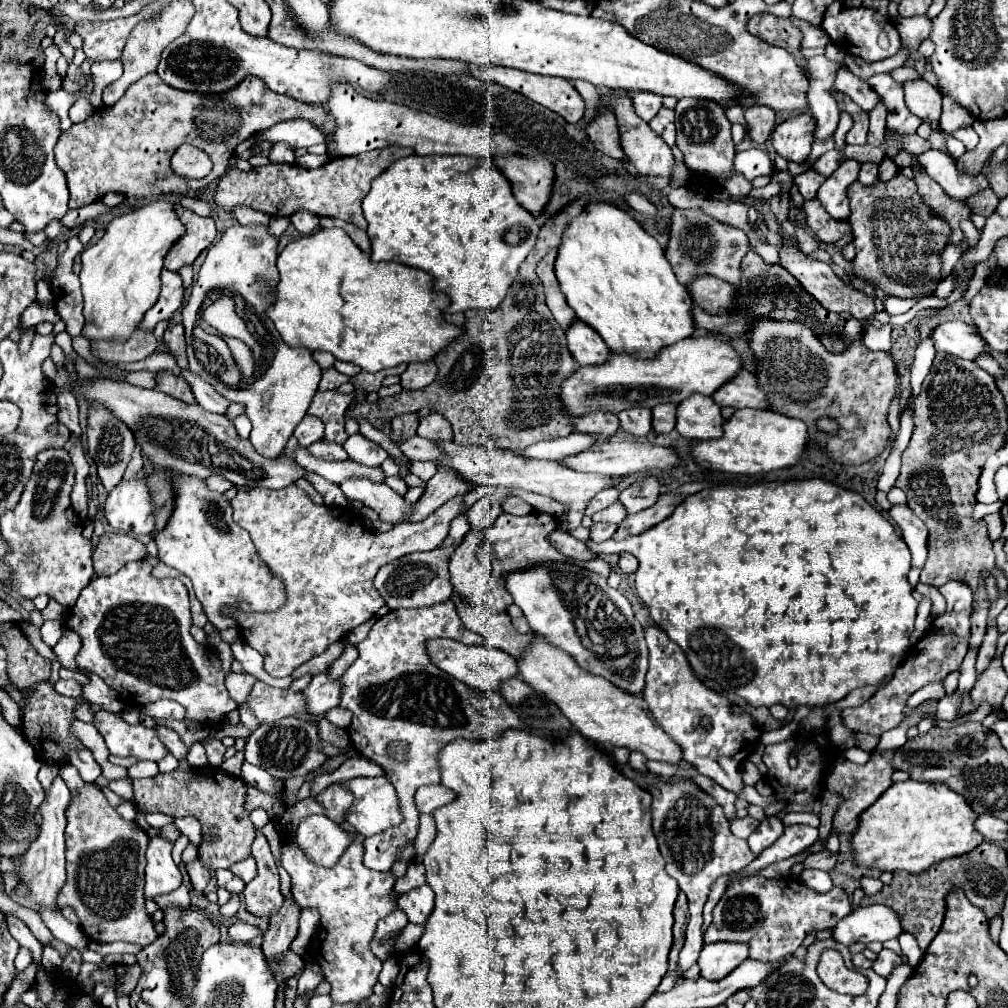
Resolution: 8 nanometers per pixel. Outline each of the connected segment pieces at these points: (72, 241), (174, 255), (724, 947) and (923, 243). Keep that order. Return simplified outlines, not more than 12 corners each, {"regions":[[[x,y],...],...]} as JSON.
{"regions":[[[77,236],[51,282],[55,310],[65,320],[69,336],[79,336],[85,324],[79,278],[73,260],[83,252]],[[175,204],[185,234],[167,252],[165,268],[191,266],[217,234],[213,218]],[[739,942],[705,944],[699,954],[701,976],[721,980],[749,952]],[[915,180],[849,186],[853,276],[933,296],[953,230]]]}

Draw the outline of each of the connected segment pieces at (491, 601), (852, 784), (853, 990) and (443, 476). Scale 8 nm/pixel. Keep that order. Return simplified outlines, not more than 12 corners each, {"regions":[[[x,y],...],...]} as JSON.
{"regions":[[[503,512],[489,528],[493,552],[485,606],[505,612],[513,598],[505,572],[563,558],[547,534],[557,518],[545,512]],[[889,752],[863,766],[833,764],[827,788],[843,802],[833,834],[853,834],[859,814],[893,782]],[[825,950],[817,972],[839,994],[865,994],[869,980],[845,966],[837,950]],[[437,472],[413,504],[407,522],[425,520],[469,484]]]}

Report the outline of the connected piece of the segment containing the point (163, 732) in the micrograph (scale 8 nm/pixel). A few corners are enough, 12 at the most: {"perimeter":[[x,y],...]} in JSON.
{"perimeter":[[155,726],[157,738],[175,758],[185,758],[181,738],[165,726]]}

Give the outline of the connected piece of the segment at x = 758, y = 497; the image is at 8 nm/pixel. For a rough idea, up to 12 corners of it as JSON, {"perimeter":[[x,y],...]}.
{"perimeter":[[821,478],[693,494],[635,588],[751,706],[909,654],[909,548]]}

